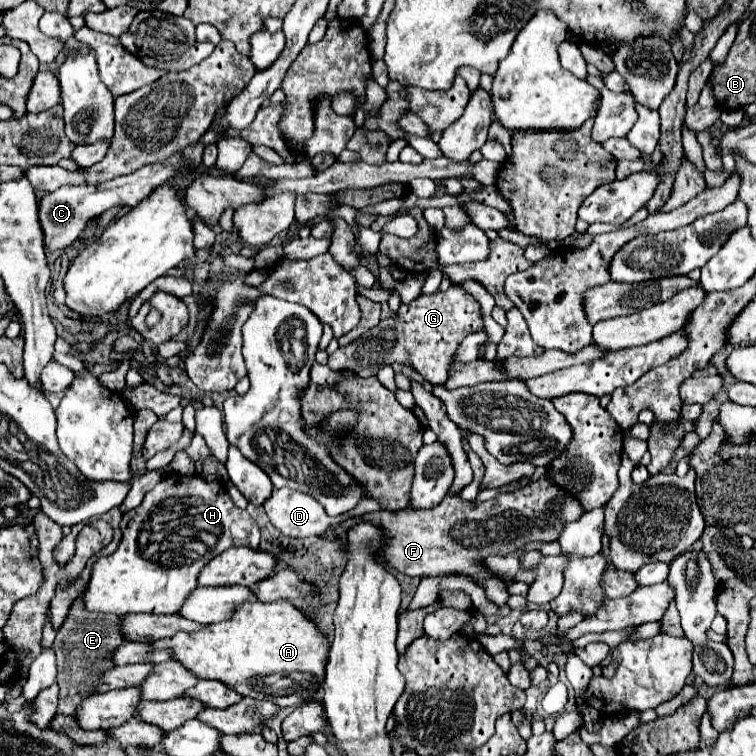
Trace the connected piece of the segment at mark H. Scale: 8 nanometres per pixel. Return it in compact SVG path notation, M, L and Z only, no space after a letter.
M166 475L152 491L144 495L144 501L136 509L124 513L120 527L122 541L118 549L108 557L98 557L92 567L90 585L84 593L86 609L114 613L120 617L128 613L178 613L178 605L182 605L182 601L186 601L186 597L198 587L198 573L202 573L208 561L230 547L258 547L260 543L260 529L256 521L244 509L238 509L232 503L226 487L220 481L208 483L198 475Z

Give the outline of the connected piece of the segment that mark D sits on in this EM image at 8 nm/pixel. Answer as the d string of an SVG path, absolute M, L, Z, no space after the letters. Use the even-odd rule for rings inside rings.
M274 489L264 501L264 509L272 525L288 537L316 537L350 519L346 513L330 517L314 497L294 489Z

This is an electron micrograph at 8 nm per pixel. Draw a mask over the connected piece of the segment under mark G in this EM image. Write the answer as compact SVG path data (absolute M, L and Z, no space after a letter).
M452 285L444 293L436 291L432 295L422 295L416 301L402 305L394 319L384 319L354 343L338 347L330 355L330 369L354 369L360 377L370 377L376 375L384 365L398 361L416 367L416 371L422 373L422 377L430 383L444 383L448 379L448 365L458 345L464 341L464 337L478 331L484 331L478 301L474 301L474 297L470 297L470 293L464 289Z

